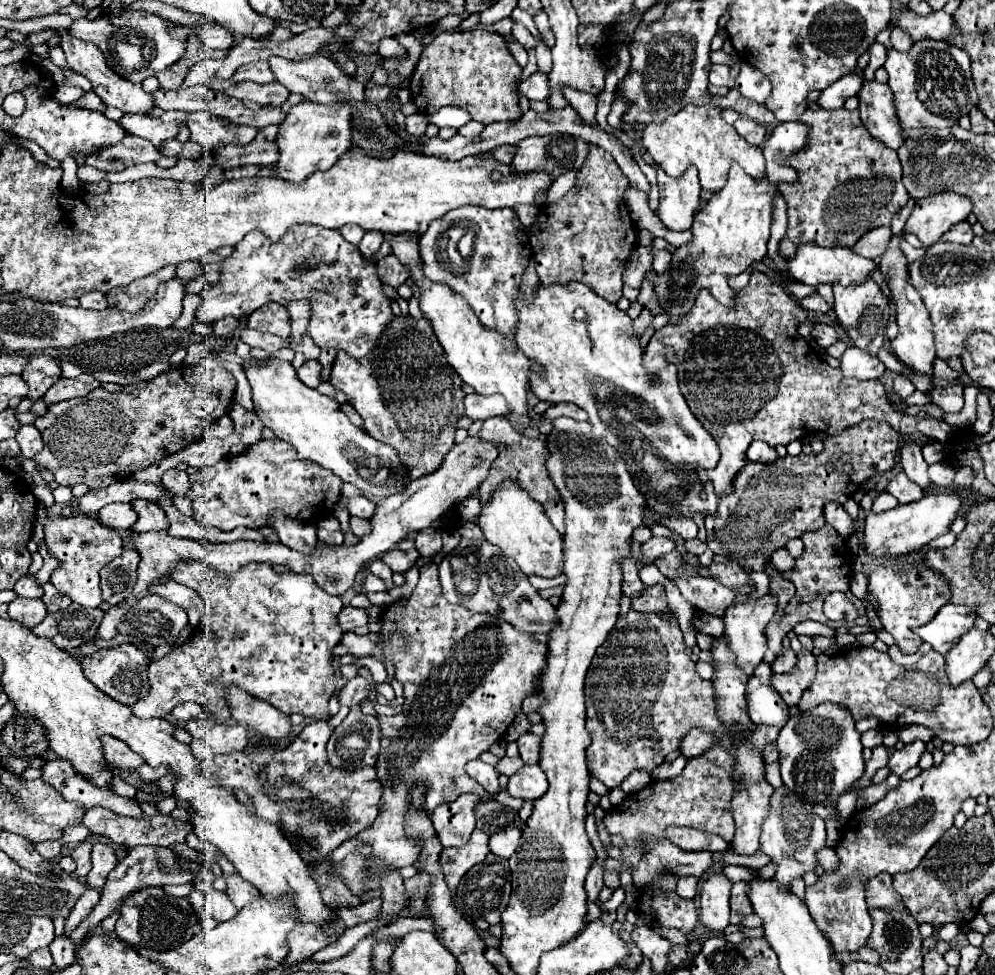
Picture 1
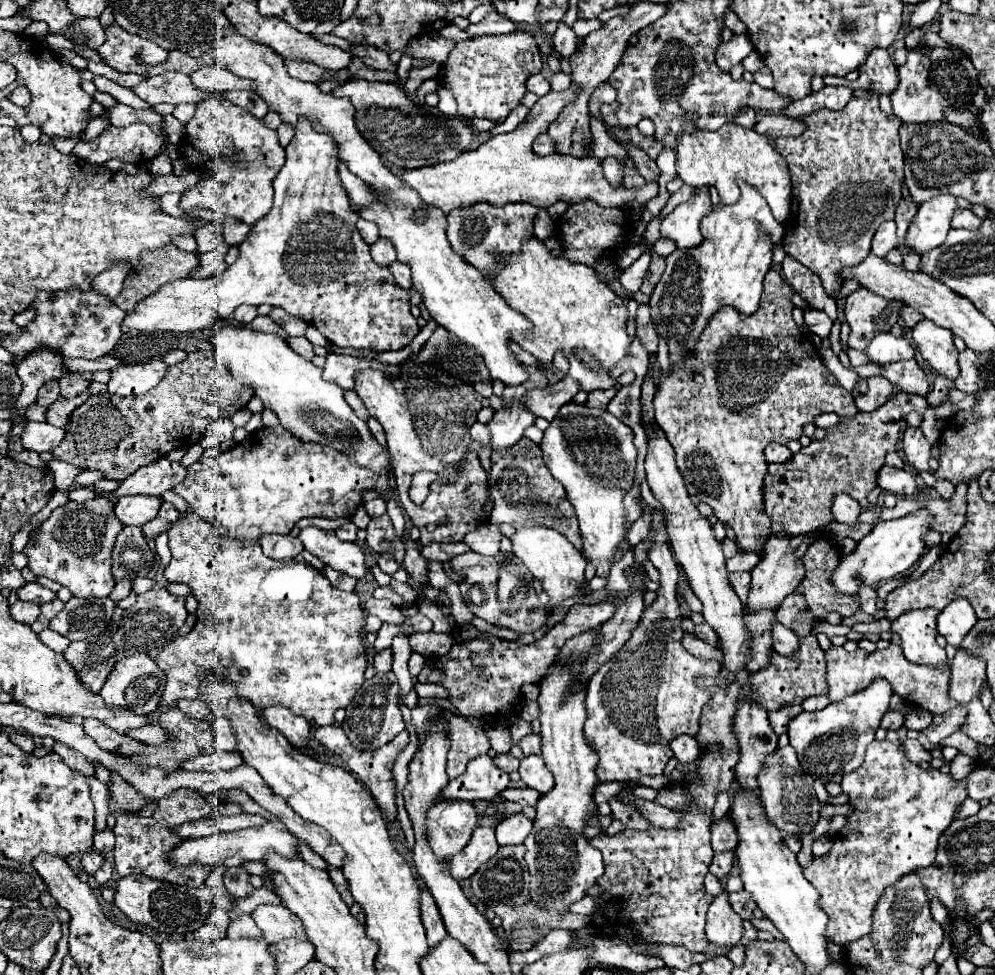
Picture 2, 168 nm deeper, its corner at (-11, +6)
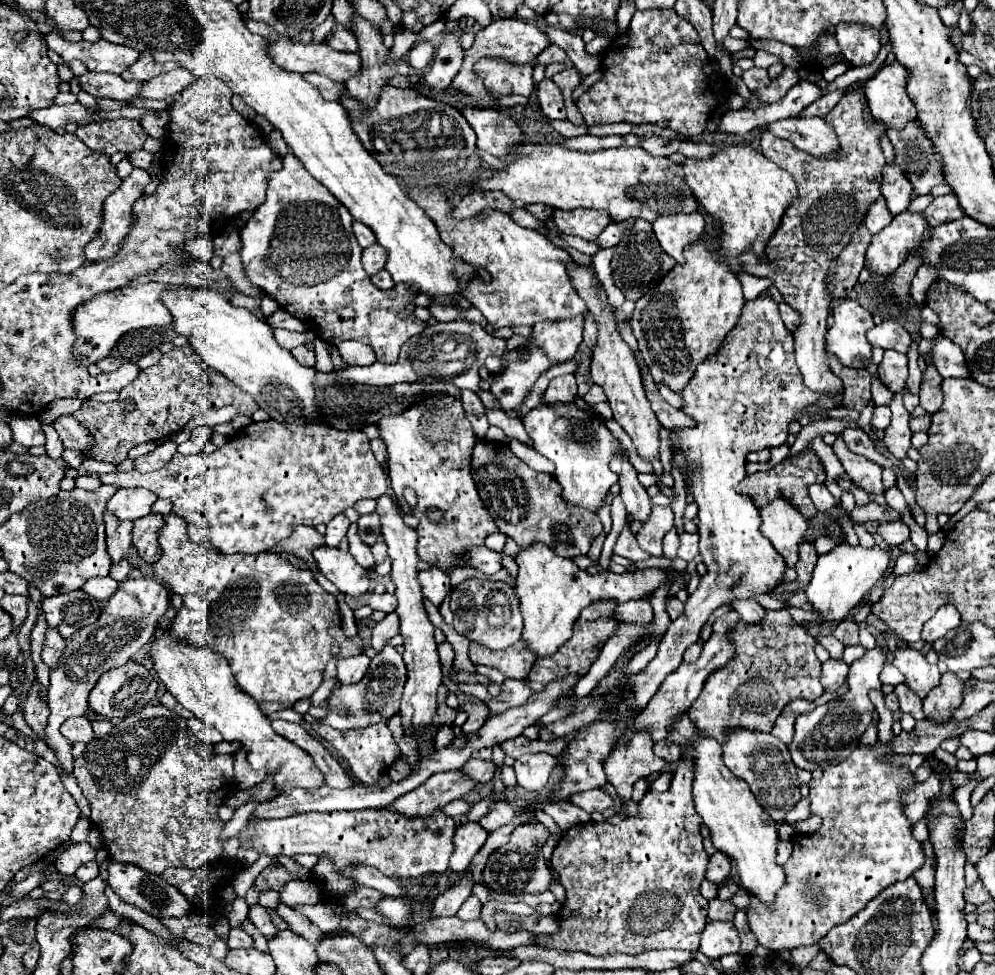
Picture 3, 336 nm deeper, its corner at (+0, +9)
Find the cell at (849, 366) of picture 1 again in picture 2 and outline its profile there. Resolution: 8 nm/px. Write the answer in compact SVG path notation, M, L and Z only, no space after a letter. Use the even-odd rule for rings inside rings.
M879 333L865 349L865 355L883 365L889 361L903 361L915 357L915 347L907 337L895 337L893 333Z

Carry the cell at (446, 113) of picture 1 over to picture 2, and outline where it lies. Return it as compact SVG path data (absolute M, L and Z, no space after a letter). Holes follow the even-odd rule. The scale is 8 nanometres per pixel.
M439 83L437 87L437 95L439 95L439 105L437 109L447 115L447 117L455 117L457 115L457 103L455 103L455 97L451 95L451 91L447 87L443 87L443 83Z

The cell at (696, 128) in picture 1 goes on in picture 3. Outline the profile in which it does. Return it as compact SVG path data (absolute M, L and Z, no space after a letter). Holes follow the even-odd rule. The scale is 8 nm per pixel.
M744 144L722 146L710 160L686 158L682 162L682 174L686 186L700 200L700 206L722 220L720 250L730 256L740 256L744 252L764 256L768 238L778 228L786 206L796 196L792 176L768 162L758 150Z

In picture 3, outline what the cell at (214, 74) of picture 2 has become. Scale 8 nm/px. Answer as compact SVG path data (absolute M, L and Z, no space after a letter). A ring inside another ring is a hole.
M174 68L166 74L160 74L152 80L148 80L148 84L140 92L140 98L164 100L164 98L176 96L176 92L182 92L184 88L192 86L192 82L196 82L196 76L192 76L192 72L188 72L186 68Z

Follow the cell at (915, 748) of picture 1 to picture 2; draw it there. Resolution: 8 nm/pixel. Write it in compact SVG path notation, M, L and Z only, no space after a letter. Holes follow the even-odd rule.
M955 707L947 713L933 715L933 723L923 733L929 737L929 741L933 745L939 745L941 739L953 735L955 731L959 731L963 727L965 717L967 717L967 707Z

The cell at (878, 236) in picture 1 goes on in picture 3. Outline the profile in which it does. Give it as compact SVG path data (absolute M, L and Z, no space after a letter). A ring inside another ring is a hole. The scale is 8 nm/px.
M884 198L876 200L870 208L868 208L868 214L866 214L866 220L864 220L864 226L868 228L870 234L878 234L882 228L886 228L888 224L892 222L892 216L886 208L886 202Z

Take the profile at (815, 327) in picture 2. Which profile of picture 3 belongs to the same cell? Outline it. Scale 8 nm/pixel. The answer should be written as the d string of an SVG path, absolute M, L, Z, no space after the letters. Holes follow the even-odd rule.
M780 304L780 314L782 314L782 320L784 320L784 326L790 332L796 332L796 328L800 326L800 314L794 308L790 308L788 304Z

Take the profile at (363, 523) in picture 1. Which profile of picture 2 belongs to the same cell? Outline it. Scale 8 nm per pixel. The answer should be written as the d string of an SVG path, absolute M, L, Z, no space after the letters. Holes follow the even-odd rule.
M389 515L373 517L367 525L367 547L371 547L375 553L391 551L397 561L403 559L403 541L397 537L393 523Z

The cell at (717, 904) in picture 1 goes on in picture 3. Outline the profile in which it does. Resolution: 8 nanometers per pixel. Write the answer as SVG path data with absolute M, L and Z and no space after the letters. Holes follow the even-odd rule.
M708 922L702 940L700 940L700 952L708 958L720 958L724 954L734 954L740 948L740 938L732 922Z

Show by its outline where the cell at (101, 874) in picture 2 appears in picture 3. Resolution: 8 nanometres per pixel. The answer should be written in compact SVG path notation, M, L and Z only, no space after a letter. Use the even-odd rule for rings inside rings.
M92 860L92 862L84 864L84 866L80 866L80 868L76 870L76 878L78 878L80 882L94 880L96 876L98 876L98 864L96 864L96 860Z

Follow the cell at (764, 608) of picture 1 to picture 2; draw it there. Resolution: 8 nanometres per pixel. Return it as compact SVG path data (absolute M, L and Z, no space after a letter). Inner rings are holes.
M785 531L771 535L771 539L767 541L767 547L765 547L765 555L755 565L751 575L753 575L753 581L751 581L747 605L753 607L753 613L761 611L761 609L775 609L789 593L793 593L797 589L797 585L805 577L805 567L803 567L803 559L795 553L795 549L789 547L789 535Z

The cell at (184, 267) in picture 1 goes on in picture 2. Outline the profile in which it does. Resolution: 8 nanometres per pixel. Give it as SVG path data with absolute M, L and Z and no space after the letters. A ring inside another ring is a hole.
M177 235L173 237L173 245L183 249L183 251L197 251L197 243L195 243L195 237L193 235Z

